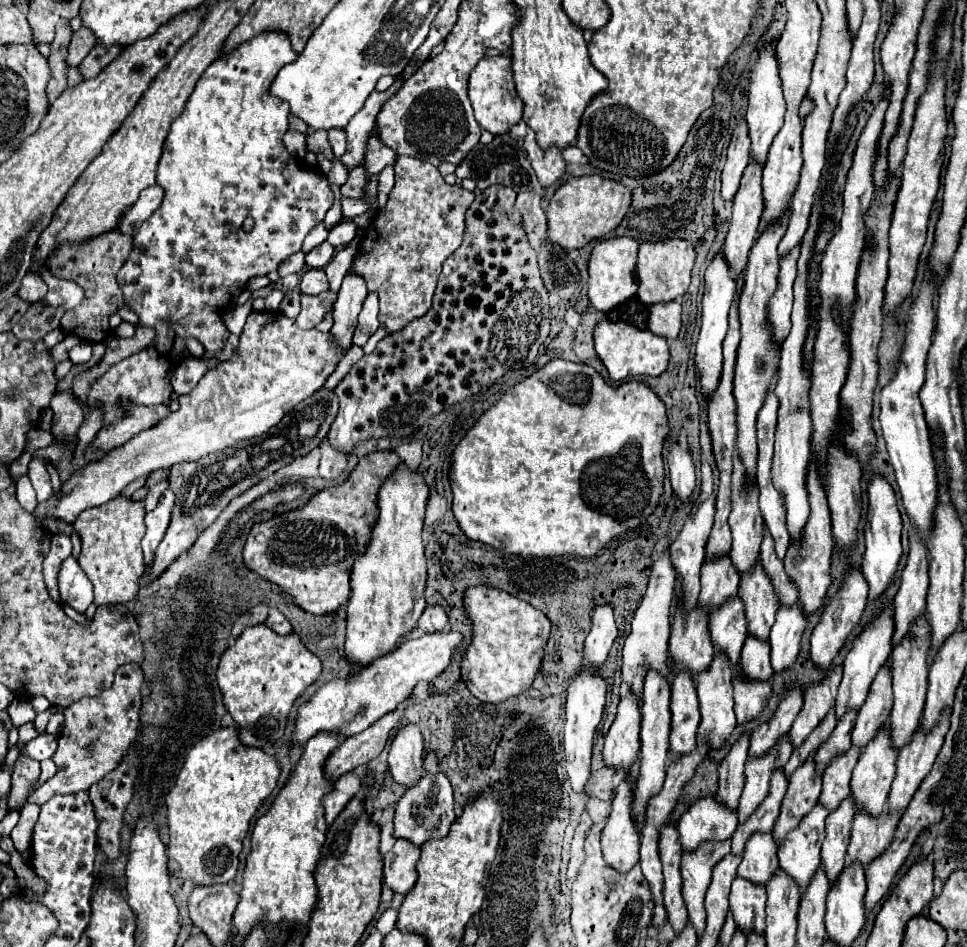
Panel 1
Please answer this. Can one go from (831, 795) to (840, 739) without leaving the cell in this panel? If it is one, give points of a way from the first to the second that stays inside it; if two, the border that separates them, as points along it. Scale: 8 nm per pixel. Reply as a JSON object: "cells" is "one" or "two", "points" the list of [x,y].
{"cells":"two","points":[[822,775],[828,764],[837,755],[843,755],[844,752],[847,752],[851,744]]}

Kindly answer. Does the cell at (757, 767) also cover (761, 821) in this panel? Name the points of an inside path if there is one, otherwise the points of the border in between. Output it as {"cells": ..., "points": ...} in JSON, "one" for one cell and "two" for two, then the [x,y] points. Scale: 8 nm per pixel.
{"cells":"two","points":[[742,823],[748,819],[749,815],[755,813],[756,808],[759,808],[759,805],[767,799],[769,789],[771,788],[771,775],[777,770]]}

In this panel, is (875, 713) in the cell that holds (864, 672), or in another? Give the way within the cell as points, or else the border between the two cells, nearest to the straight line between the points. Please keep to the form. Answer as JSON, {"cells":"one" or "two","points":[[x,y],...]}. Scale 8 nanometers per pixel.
{"cells":"two","points":[[857,711],[865,704],[865,699],[868,697],[868,692],[872,682],[875,680],[876,674],[887,663]]}

